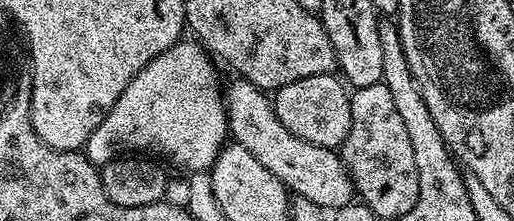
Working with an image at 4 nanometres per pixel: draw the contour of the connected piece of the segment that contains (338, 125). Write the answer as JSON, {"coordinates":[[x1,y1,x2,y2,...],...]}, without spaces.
{"coordinates":[[332,73,309,76,285,85,274,93,272,103,276,118,293,135,321,147,338,149,344,145,351,130,350,100,351,94,346,83]]}

